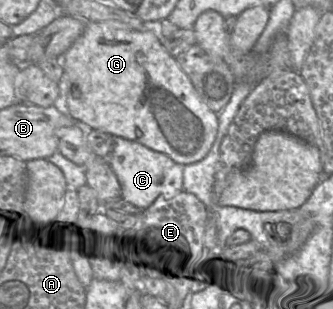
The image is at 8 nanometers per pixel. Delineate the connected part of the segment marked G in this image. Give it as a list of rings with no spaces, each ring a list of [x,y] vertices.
[[[86,22],[82,35],[71,45],[62,56],[63,76],[58,82],[66,99],[66,113],[76,124],[85,128],[95,129],[110,134],[113,137],[121,137],[144,145],[145,147],[169,156],[174,162],[186,166],[202,160],[210,151],[218,130],[218,114],[213,112],[199,97],[191,80],[162,46],[161,37],[155,26],[144,30],[135,30],[127,25],[114,22]]]

